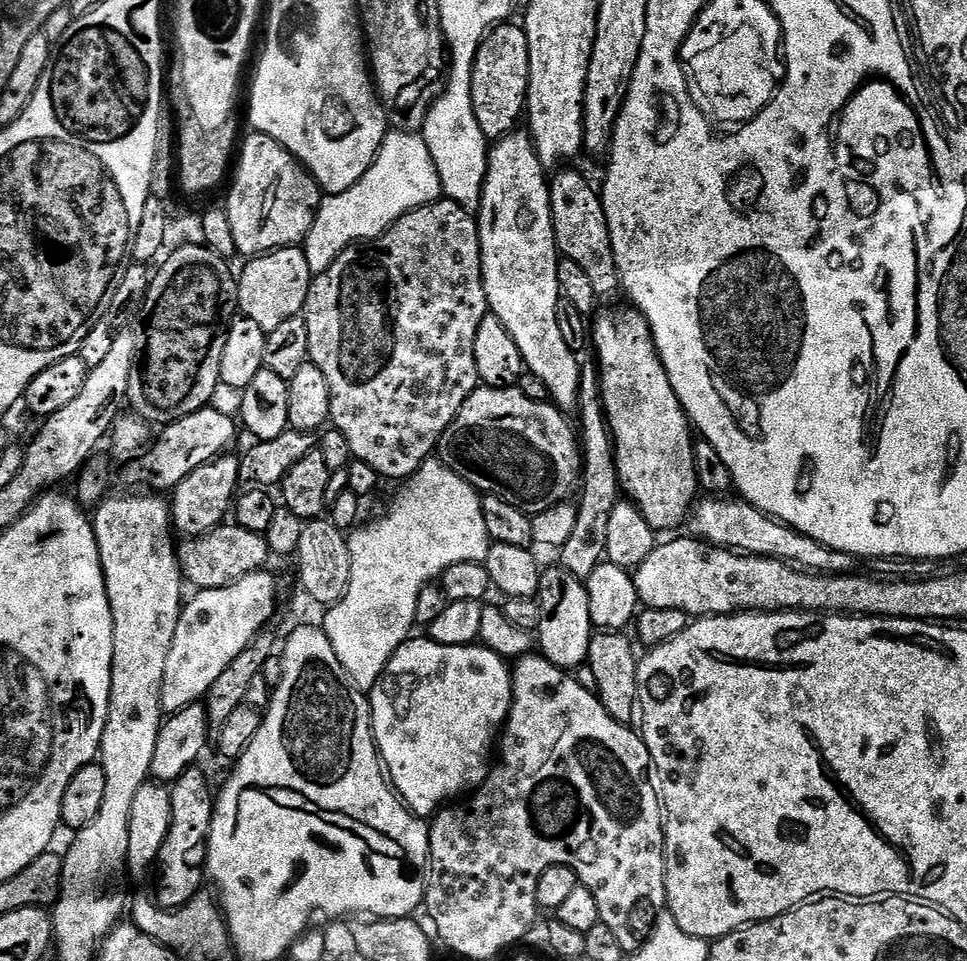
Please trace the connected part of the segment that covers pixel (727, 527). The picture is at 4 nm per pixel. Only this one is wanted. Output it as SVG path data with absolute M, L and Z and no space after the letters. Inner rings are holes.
M704 498L693 507L687 521L695 539L715 544L718 548L731 548L745 556L765 556L793 565L806 572L819 572L829 576L847 576L857 571L857 557L830 550L822 546L822 542L814 542L806 534L794 530L788 524L782 524L773 516L767 516L753 504L743 498L724 500L728 498ZM708 499L708 500L704 500Z

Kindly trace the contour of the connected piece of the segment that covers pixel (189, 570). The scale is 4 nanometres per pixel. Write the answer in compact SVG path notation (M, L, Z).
M225 522L219 528L211 528L202 536L188 538L178 548L178 563L185 581L193 584L193 589L225 588L241 580L246 574L259 572L270 559L268 541L261 533L251 532L235 522Z

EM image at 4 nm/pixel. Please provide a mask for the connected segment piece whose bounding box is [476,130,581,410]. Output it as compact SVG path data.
M524 130L510 132L495 141L488 153L488 166L485 176L485 182L482 188L482 198L476 214L477 224L479 226L479 242L480 242L480 265L482 266L482 274L484 275L484 289L486 290L486 298L488 299L488 311L491 315L497 316L502 322L502 326L506 326L506 330L510 334L510 338L514 338L514 342L518 346L518 350L524 359L525 369L529 373L535 375L546 386L551 403L555 404L561 410L575 409L579 398L580 388L580 367L581 361L576 360L577 353L566 344L562 338L562 331L559 330L558 318L556 317L556 307L562 299L560 295L560 283L558 282L558 266L562 259L559 252L556 251L556 239L554 238L552 207L550 206L549 190L550 184L546 175L546 169L537 157L537 152L532 144L531 135Z

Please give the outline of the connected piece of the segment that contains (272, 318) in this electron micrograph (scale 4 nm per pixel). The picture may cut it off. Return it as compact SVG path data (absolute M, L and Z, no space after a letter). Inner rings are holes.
M303 247L277 248L275 252L265 252L263 256L249 259L238 276L238 287L234 297L239 311L250 317L265 334L273 332L286 318L301 315L314 273L306 262Z

